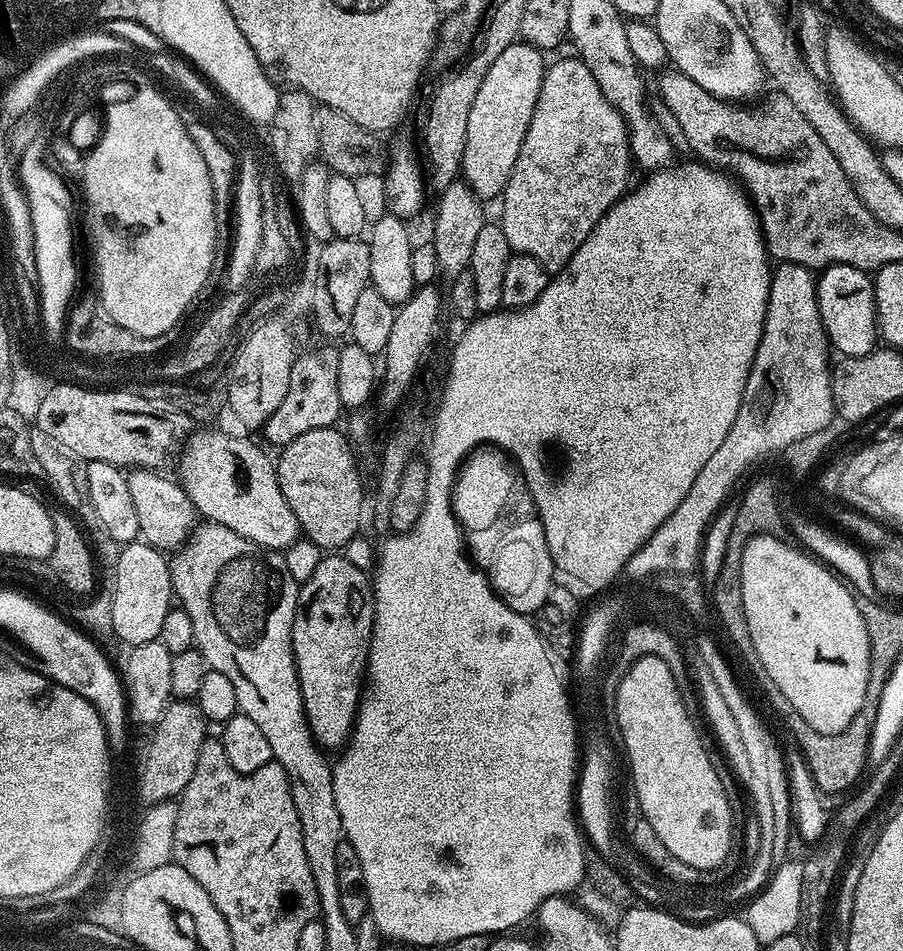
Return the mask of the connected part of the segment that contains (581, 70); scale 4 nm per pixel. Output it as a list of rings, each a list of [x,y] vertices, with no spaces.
[[[579,58],[571,59],[556,60],[553,64],[551,61],[545,67],[542,90],[538,94],[538,102],[534,106],[534,118],[530,118],[530,130],[526,130],[526,138],[521,142],[518,150],[518,162],[514,162],[514,170],[510,174],[510,182],[506,182],[502,199],[499,201],[499,204],[501,204],[498,223],[500,229],[506,234],[506,242],[510,242],[513,253],[521,252],[530,258],[536,258],[549,274],[559,272],[560,269],[566,266],[566,262],[570,262],[574,250],[578,250],[578,246],[582,246],[582,242],[586,242],[586,238],[594,230],[594,226],[598,226],[600,219],[616,205],[625,192],[629,191],[628,175],[634,172],[632,151],[628,145],[628,127],[624,121],[623,114],[608,101],[606,94],[602,94],[594,74],[590,74],[590,70],[583,62]]]

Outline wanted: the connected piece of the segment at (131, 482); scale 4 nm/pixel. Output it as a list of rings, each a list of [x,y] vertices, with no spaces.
[[[150,468],[131,469],[127,473],[130,498],[134,502],[134,510],[138,513],[138,526],[143,543],[161,550],[179,550],[197,527],[198,513],[184,487],[173,477],[171,480],[170,477],[163,476],[164,474],[163,471]]]

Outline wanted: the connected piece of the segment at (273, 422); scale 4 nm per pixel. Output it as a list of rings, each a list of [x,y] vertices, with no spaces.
[[[328,346],[332,348],[312,348],[309,352],[301,351],[295,362],[292,363],[290,370],[290,390],[286,390],[286,398],[282,398],[282,406],[278,406],[278,410],[274,410],[274,414],[270,414],[270,418],[266,421],[262,429],[262,435],[269,440],[270,443],[276,444],[275,446],[283,446],[294,442],[294,438],[299,438],[302,434],[308,433],[310,430],[318,430],[319,428],[331,428],[337,423],[336,419],[342,415],[340,407],[340,399],[338,398],[338,358],[340,357],[340,348],[336,346]]]

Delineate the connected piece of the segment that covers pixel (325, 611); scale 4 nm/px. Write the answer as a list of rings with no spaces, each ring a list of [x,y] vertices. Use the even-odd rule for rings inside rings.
[[[344,554],[325,555],[315,568],[314,574],[304,584],[299,585],[300,596],[296,599],[296,621],[292,627],[292,649],[298,682],[302,690],[304,713],[308,728],[321,749],[343,749],[356,723],[356,707],[360,704],[362,681],[368,666],[368,647],[372,637],[374,606],[369,573],[363,572]]]

